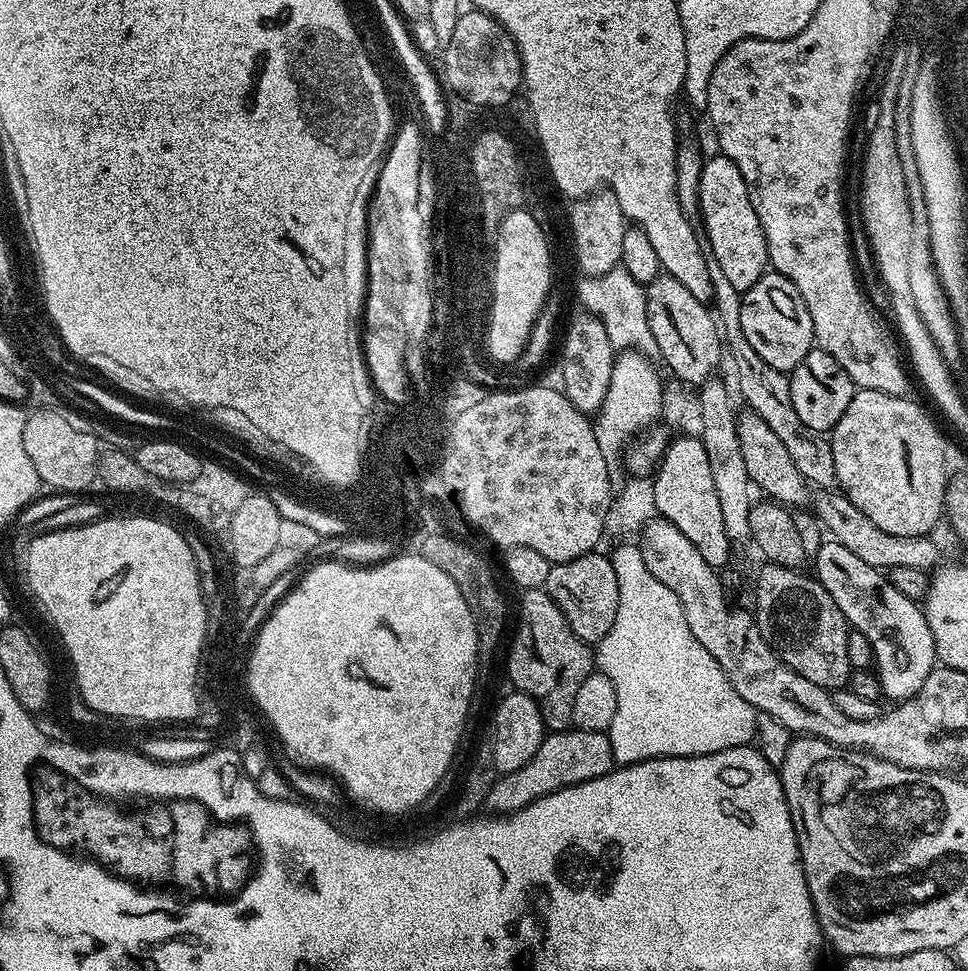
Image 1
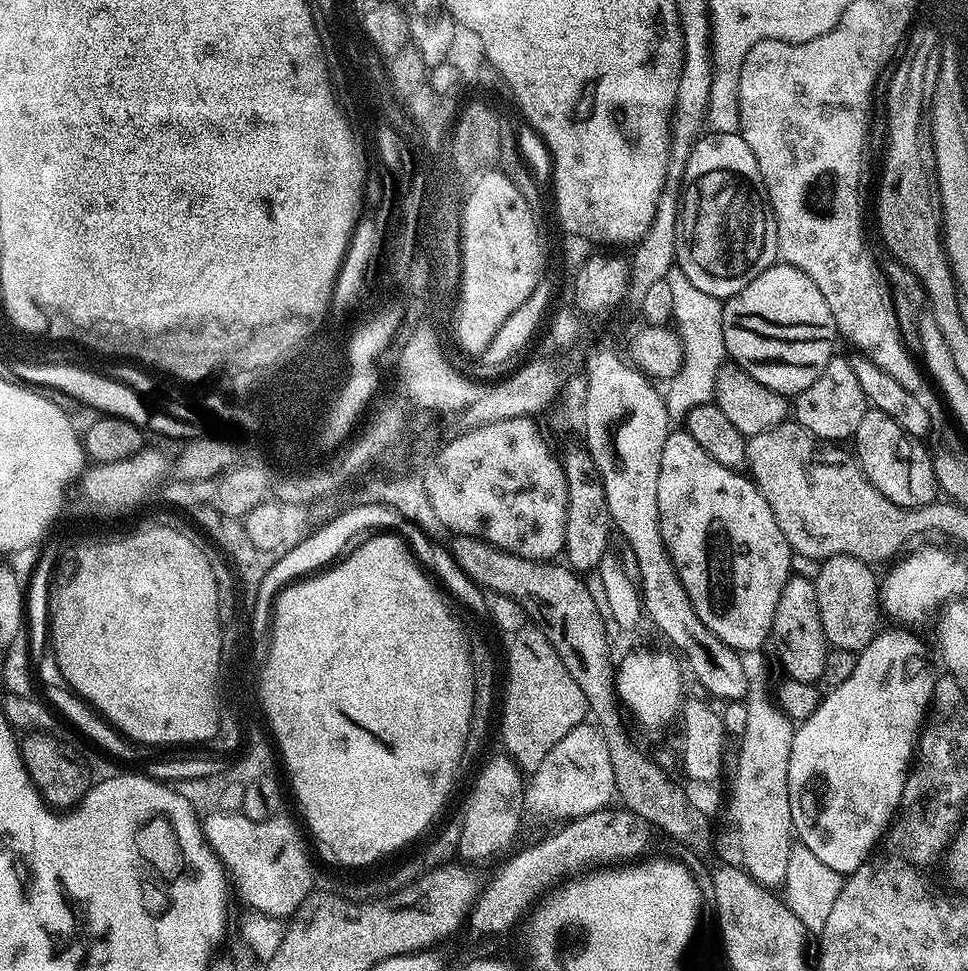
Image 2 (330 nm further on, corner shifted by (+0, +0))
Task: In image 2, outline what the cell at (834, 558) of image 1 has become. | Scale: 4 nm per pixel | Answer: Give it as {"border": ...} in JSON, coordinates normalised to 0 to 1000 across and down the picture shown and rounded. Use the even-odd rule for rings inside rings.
{"border":[[[921,645],[926,647],[914,646],[903,657],[903,661],[899,661],[899,665],[895,665],[895,669],[890,669],[884,677],[884,685],[882,686],[882,694],[878,694],[878,698],[874,698],[874,702],[870,702],[870,706],[858,710],[848,720],[845,731],[841,731],[841,735],[837,735],[837,739],[825,743],[824,749],[821,751],[816,768],[815,793],[814,793],[814,818],[816,822],[816,835],[818,837],[819,858],[853,892],[860,896],[865,896],[868,901],[877,902],[887,891],[894,889],[898,882],[902,878],[901,874],[912,864],[914,857],[923,848],[926,837],[929,835],[932,814],[935,812],[935,805],[938,803],[940,788],[944,783],[944,775],[948,770],[948,759],[952,753],[952,747],[961,732],[963,724],[963,712],[965,711],[965,702],[967,696],[963,688],[959,685],[959,667],[949,659],[948,656],[934,645]]]}

